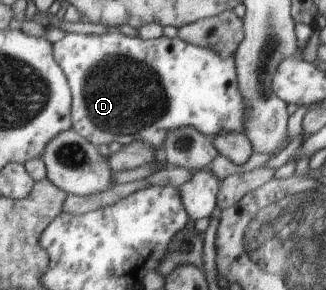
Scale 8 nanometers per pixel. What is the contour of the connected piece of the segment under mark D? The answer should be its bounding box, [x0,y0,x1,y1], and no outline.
[53,28,250,152]

